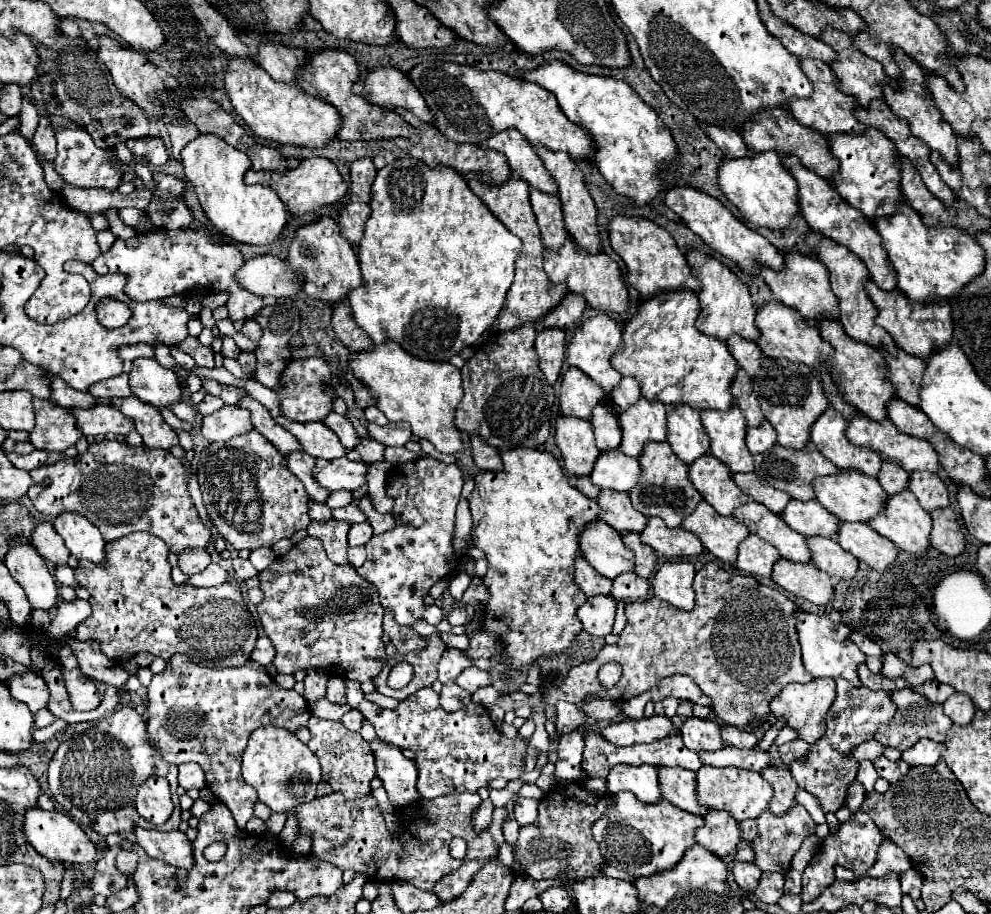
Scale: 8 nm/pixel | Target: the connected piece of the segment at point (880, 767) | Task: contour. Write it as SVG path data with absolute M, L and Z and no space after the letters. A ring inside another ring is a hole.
M879 757L873 765L875 765L879 777L883 777L887 783L897 783L909 771L909 765L903 759L889 761L887 757Z

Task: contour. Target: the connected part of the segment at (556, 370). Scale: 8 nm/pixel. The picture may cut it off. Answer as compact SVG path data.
M539 329L537 331L535 351L539 355L539 365L549 385L555 385L561 373L561 367L565 361L565 343L567 343L567 335L561 329Z

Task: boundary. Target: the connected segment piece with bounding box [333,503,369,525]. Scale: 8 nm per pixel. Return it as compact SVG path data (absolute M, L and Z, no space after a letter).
M351 503L347 507L341 507L341 509L333 509L333 519L347 521L351 525L353 523L365 523L365 521L369 521L369 519L365 519L365 513L361 513L361 509L355 503Z

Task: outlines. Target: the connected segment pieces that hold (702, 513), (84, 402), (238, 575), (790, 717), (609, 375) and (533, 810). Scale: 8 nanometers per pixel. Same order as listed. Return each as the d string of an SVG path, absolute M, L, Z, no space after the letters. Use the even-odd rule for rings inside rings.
M705 501L697 505L697 511L691 513L691 517L687 517L681 527L695 533L703 547L709 549L723 565L735 563L737 547L749 535L749 529L745 529L741 521L735 517L721 517Z
M49 377L51 379L51 389L53 389L53 395L51 395L51 401L55 401L57 405L61 407L67 407L67 409L89 409L89 407L95 407L97 405L97 399L85 391L77 391L77 389L71 389L71 385L65 385L65 381L61 381L61 377Z
M233 559L233 571L235 571L235 579L239 579L239 581L247 581L247 579L251 579L251 577L257 577L257 569L249 563L249 561L245 561L245 559Z
M813 679L807 685L787 685L771 703L771 713L775 717L785 717L785 725L797 731L797 737L815 743L825 731L825 715L835 699L835 681L833 679Z
M599 313L597 317L583 321L581 327L575 331L567 347L567 361L573 367L587 373L587 377L591 377L603 389L603 393L609 395L617 387L617 381L621 381L621 375L611 367L611 357L621 349L621 345L623 345L621 327L617 325L617 321L605 313Z
M519 797L519 799L517 799L517 803L515 803L515 809L513 809L515 821L517 821L521 827L531 825L531 823L537 819L537 805L539 805L539 801L537 801L537 799Z

